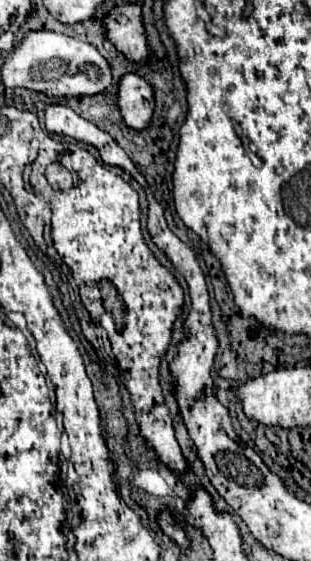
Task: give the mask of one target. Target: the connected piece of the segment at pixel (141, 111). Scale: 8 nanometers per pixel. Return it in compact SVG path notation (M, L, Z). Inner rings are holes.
M125 74L119 80L119 112L123 122L133 130L147 128L153 116L153 90L137 74Z

